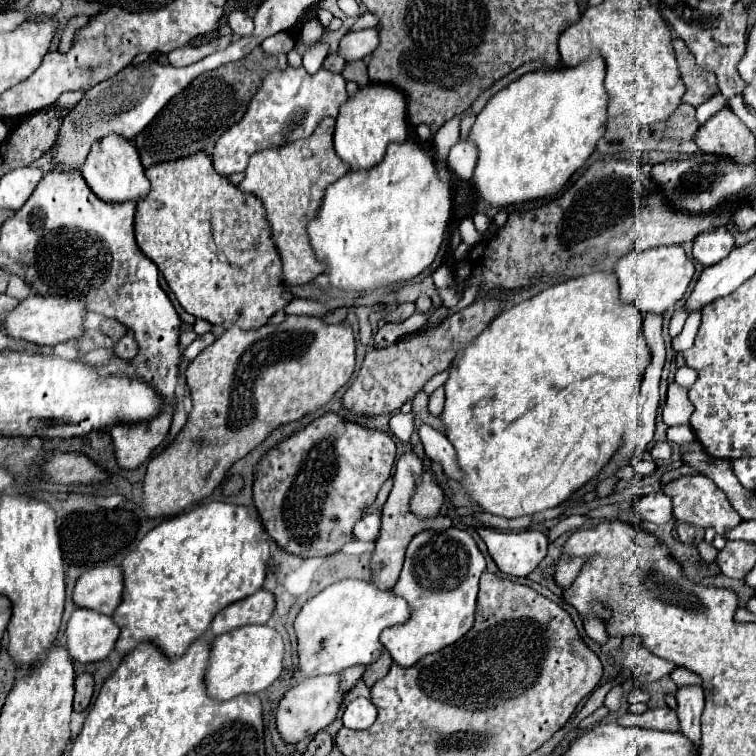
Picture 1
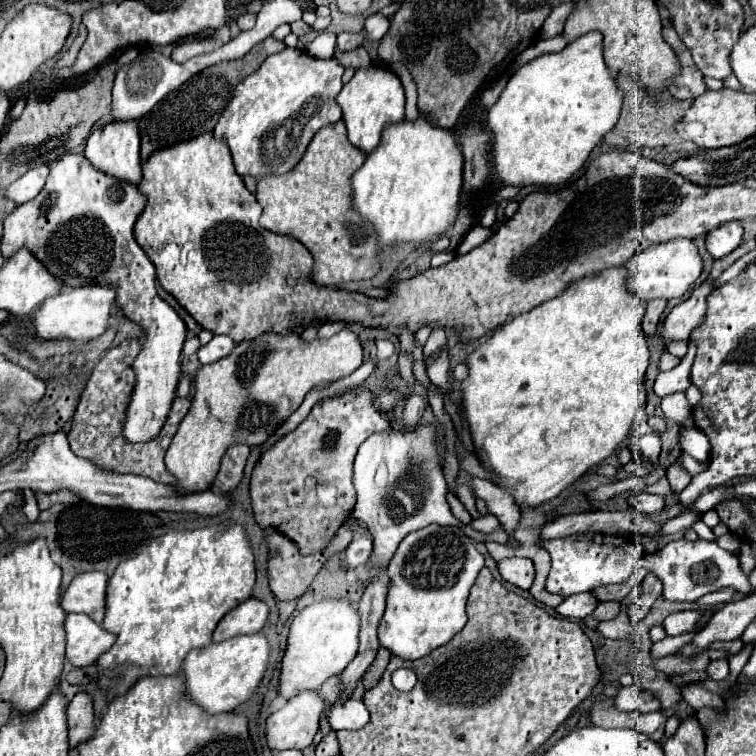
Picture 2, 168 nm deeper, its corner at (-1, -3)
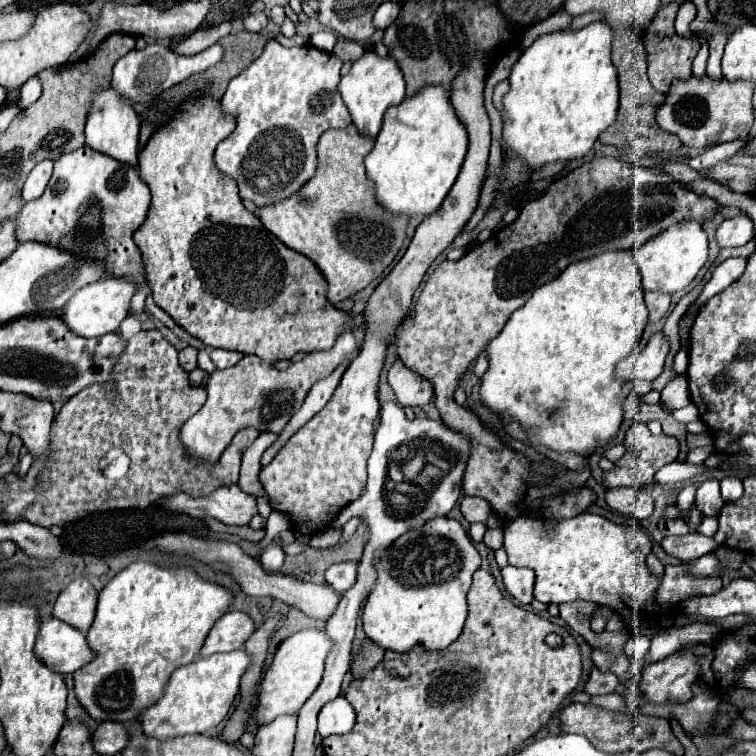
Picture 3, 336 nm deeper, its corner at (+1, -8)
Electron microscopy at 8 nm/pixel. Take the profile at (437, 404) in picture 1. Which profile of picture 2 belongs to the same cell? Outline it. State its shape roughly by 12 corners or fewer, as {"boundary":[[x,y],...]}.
{"boundary":[[448,496],[448,504],[458,520],[472,522],[472,516],[456,496]]}

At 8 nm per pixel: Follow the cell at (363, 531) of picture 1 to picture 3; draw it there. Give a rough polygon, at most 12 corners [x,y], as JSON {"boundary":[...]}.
{"boundary":[[356,561],[330,565],[326,583],[348,591],[356,581]]}

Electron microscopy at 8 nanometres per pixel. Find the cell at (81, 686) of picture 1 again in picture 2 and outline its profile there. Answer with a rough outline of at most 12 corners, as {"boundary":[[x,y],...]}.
{"boundary":[[88,694],[68,704],[68,744],[94,736],[94,708]]}

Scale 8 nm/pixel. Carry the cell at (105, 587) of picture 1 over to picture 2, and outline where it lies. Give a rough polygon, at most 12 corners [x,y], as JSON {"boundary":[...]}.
{"boundary":[[82,572],[70,582],[64,612],[104,620],[108,576]]}

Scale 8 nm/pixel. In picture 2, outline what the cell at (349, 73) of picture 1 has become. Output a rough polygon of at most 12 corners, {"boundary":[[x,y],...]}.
{"boundary":[[364,46],[340,52],[338,58],[344,68],[368,68],[370,56]]}

